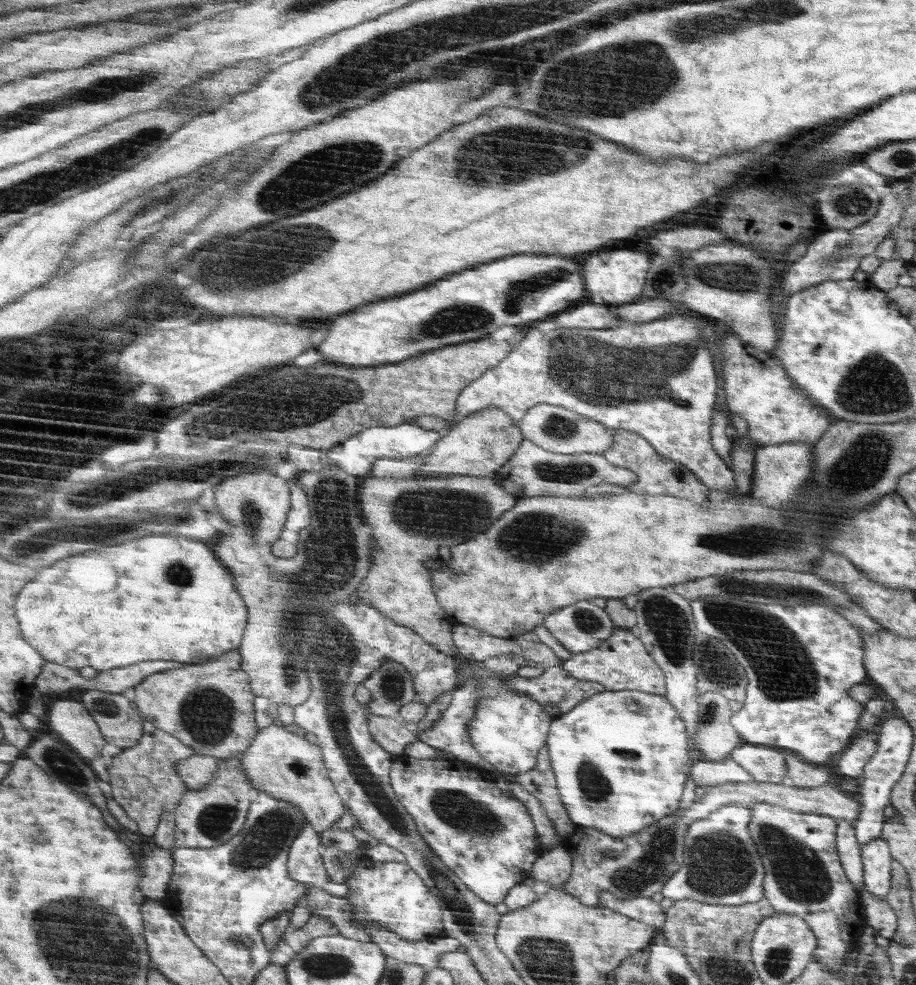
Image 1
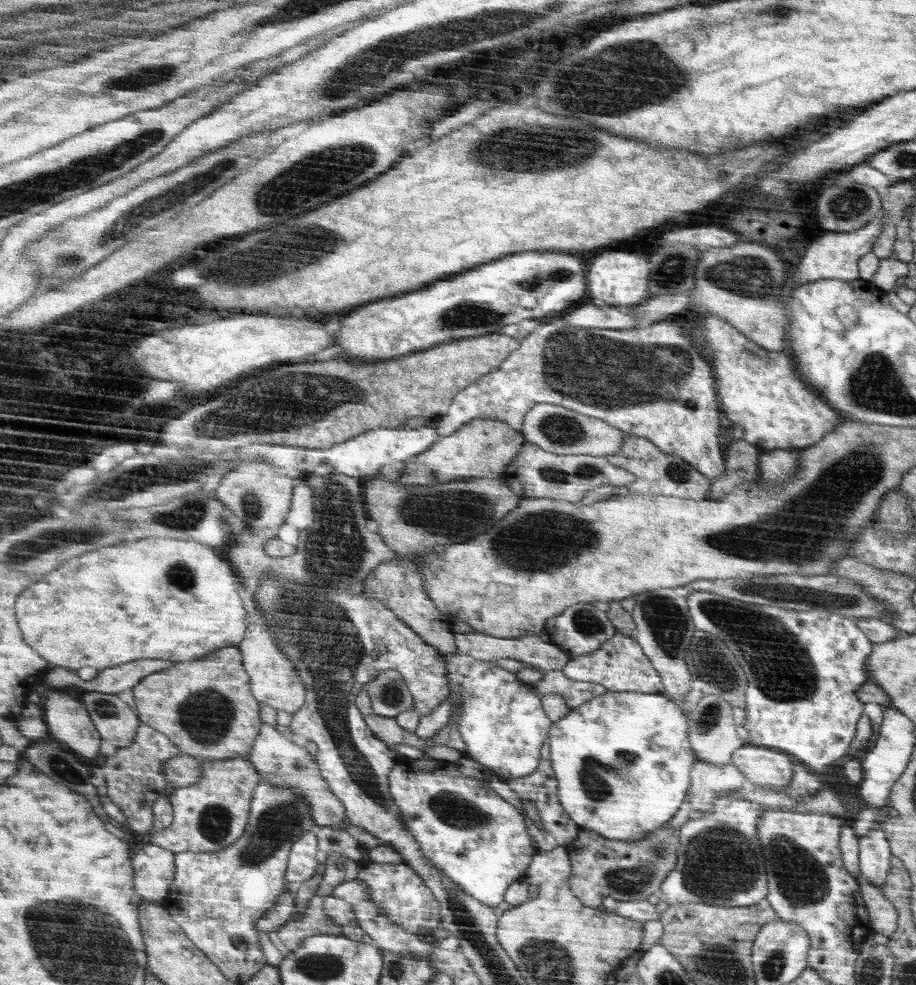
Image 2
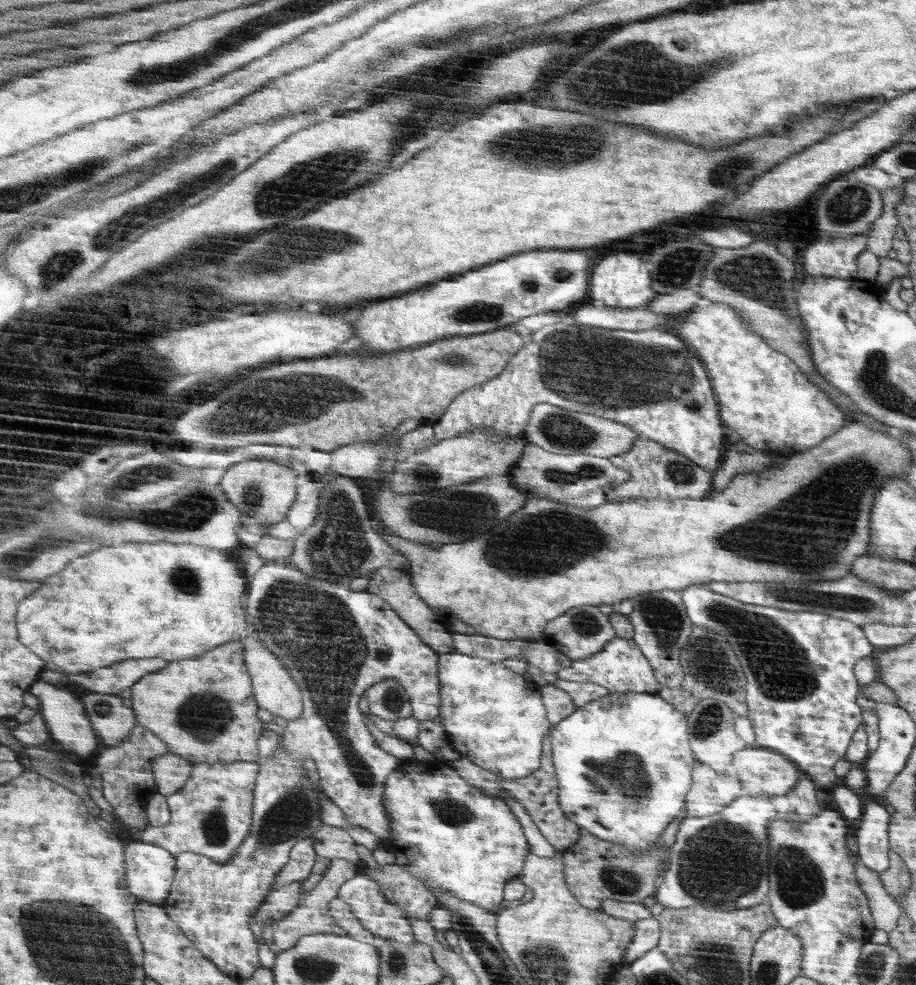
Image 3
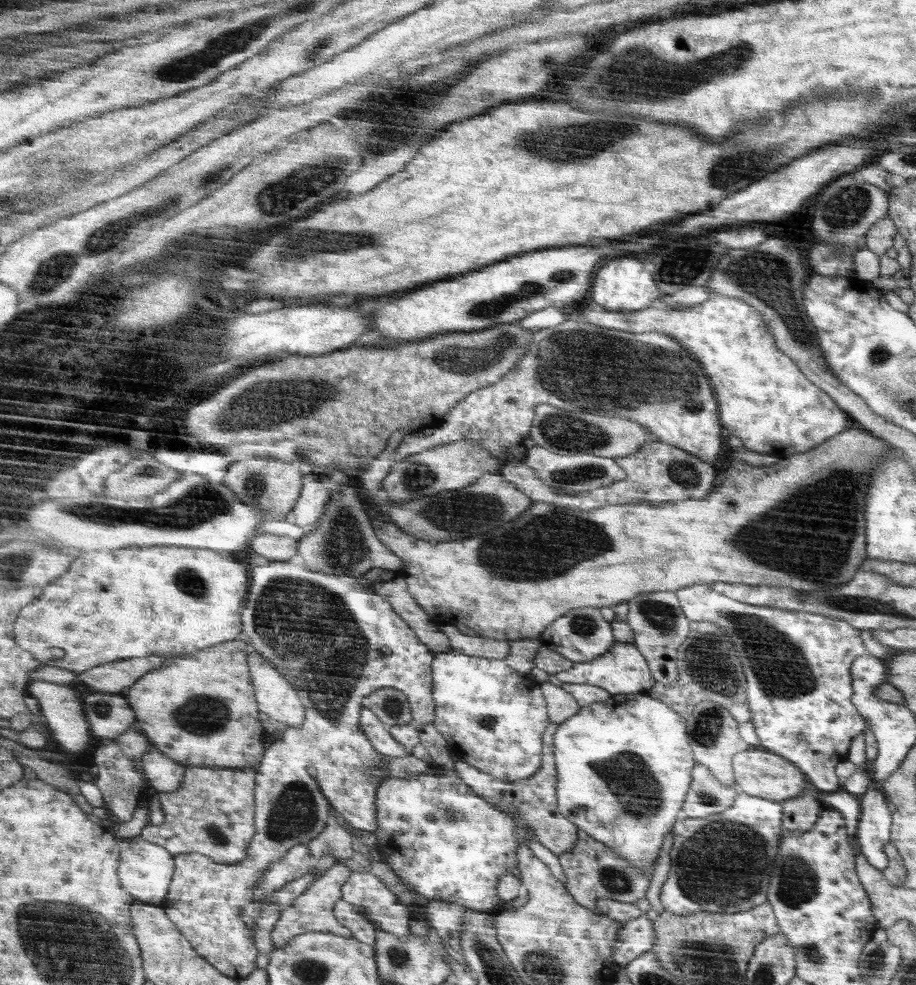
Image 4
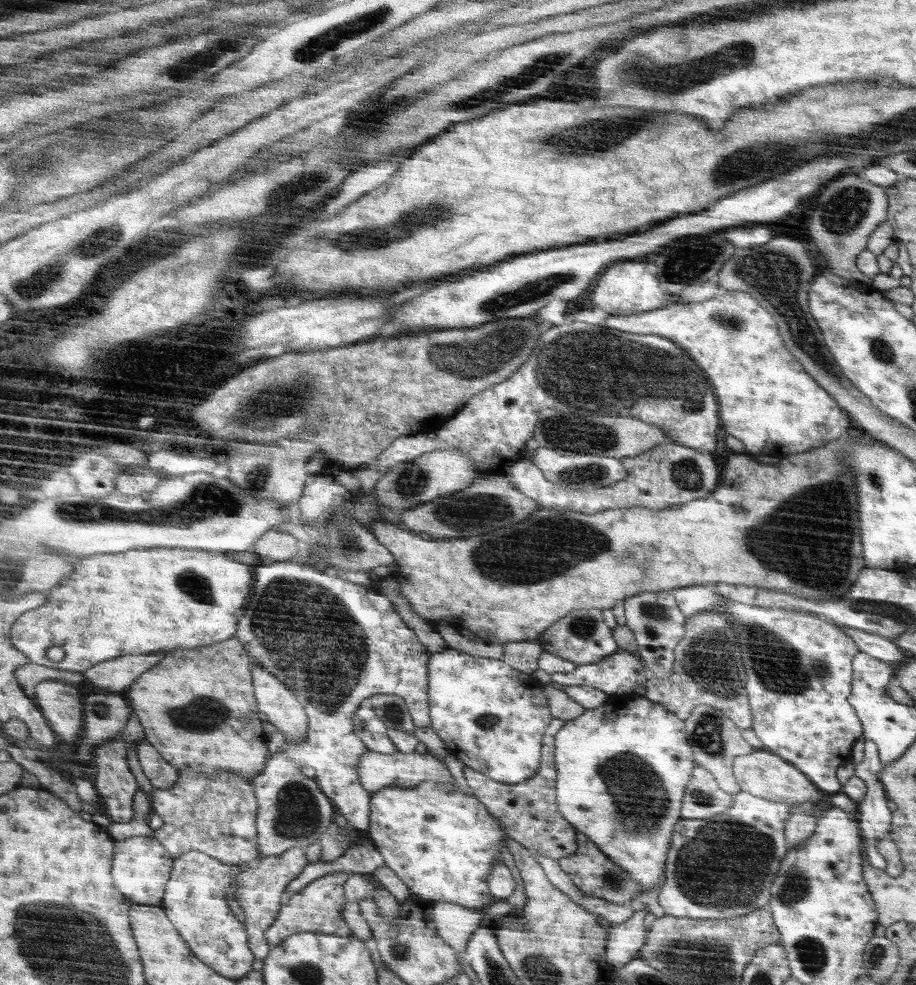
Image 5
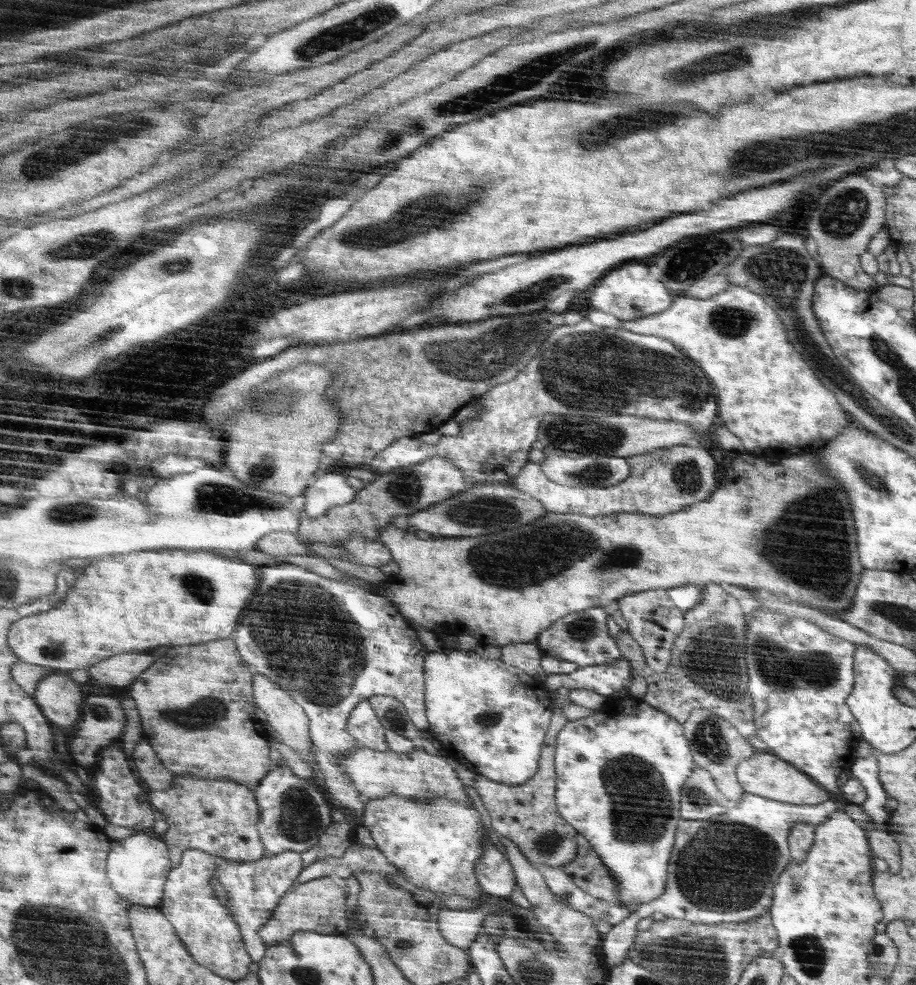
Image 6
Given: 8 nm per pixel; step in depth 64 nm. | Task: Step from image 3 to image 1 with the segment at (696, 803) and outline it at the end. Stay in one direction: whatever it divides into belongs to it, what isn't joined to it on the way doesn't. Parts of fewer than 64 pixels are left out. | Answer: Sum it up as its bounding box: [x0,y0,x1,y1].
[690,758,754,800]

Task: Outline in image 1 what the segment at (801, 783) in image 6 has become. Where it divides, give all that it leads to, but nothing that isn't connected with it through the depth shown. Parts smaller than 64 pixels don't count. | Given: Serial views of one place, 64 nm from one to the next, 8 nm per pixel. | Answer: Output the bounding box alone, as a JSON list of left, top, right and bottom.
[730,742,788,784]

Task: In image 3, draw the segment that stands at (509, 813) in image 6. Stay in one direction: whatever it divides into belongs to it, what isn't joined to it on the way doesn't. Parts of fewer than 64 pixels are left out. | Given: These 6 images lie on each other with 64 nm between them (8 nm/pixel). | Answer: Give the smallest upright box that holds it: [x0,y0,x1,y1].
[452,734,581,852]

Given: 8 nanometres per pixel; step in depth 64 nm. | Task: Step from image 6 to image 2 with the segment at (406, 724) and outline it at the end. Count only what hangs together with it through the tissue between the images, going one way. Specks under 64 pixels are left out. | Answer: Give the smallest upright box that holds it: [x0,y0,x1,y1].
[364,672,414,720]

